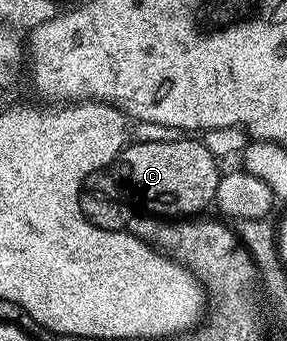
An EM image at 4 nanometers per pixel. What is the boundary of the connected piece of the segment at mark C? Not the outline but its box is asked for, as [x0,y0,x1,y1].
[114,137,222,217]

